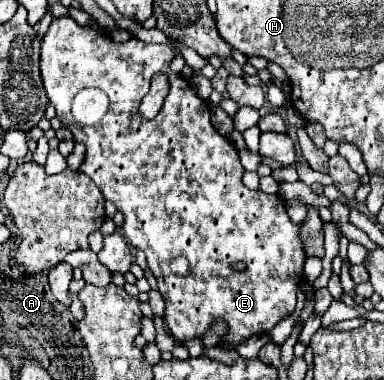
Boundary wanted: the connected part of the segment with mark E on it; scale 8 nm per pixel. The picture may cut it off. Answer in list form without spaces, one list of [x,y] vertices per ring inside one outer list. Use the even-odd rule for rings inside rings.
[[[60,17],[60,19],[54,19],[54,21],[52,21],[48,33],[46,33],[44,39],[42,39],[40,72],[44,89],[46,89],[46,93],[48,93],[48,99],[50,99],[50,103],[56,107],[56,117],[62,121],[62,125],[66,125],[66,127],[72,131],[76,143],[84,143],[84,145],[86,145],[86,159],[84,159],[84,163],[80,165],[80,171],[86,173],[86,175],[98,185],[98,189],[102,191],[102,195],[104,195],[106,201],[112,201],[112,203],[118,207],[118,211],[124,213],[126,221],[124,221],[124,225],[122,225],[122,233],[126,235],[126,239],[128,239],[136,249],[142,247],[144,253],[146,253],[148,269],[150,269],[152,275],[156,277],[156,281],[158,281],[158,291],[160,291],[160,295],[162,295],[164,301],[166,301],[164,323],[166,323],[166,327],[170,329],[172,337],[174,337],[176,341],[186,341],[186,339],[192,339],[192,337],[202,337],[204,331],[206,331],[216,319],[224,319],[224,321],[228,323],[228,327],[230,327],[230,333],[228,333],[226,337],[222,337],[222,347],[224,347],[224,349],[232,349],[232,347],[236,347],[238,343],[242,343],[244,339],[248,339],[248,337],[252,337],[252,335],[256,335],[256,333],[268,333],[280,319],[284,319],[286,315],[290,315],[290,313],[294,311],[294,307],[296,307],[296,287],[300,285],[302,275],[304,275],[306,253],[304,253],[304,247],[302,247],[302,241],[300,241],[300,225],[294,225],[294,223],[290,221],[290,217],[288,217],[288,213],[286,213],[286,207],[284,207],[284,203],[280,201],[280,197],[278,197],[278,195],[268,195],[268,193],[262,193],[262,191],[250,191],[250,189],[246,189],[246,187],[242,185],[244,167],[240,165],[238,151],[236,151],[234,145],[232,145],[226,137],[222,137],[222,135],[214,129],[214,125],[210,123],[210,107],[206,105],[206,101],[196,95],[194,87],[192,87],[188,81],[184,81],[178,73],[174,73],[174,71],[170,69],[170,63],[172,63],[174,57],[176,57],[176,53],[170,49],[170,45],[146,45],[146,43],[142,43],[142,41],[136,39],[136,37],[132,37],[132,39],[126,41],[126,43],[116,43],[116,41],[112,41],[112,37],[110,37],[108,33],[104,33],[104,31],[94,31],[94,29],[80,27],[72,17]],[[158,71],[168,73],[168,77],[170,77],[170,93],[168,93],[168,97],[166,97],[166,101],[164,101],[162,111],[160,111],[152,121],[148,121],[148,119],[144,119],[144,117],[138,113],[138,107],[140,107],[142,97],[148,93],[152,75],[158,73]],[[86,87],[96,87],[96,89],[104,91],[104,93],[108,95],[108,99],[110,99],[110,109],[108,109],[108,113],[106,113],[106,115],[102,117],[102,121],[96,123],[96,125],[76,125],[76,121],[74,121],[74,117],[72,117],[72,113],[70,113],[70,105],[72,105],[72,99],[74,99],[76,91],[86,89]],[[178,255],[184,255],[184,257],[188,257],[188,261],[190,261],[190,275],[186,275],[186,277],[178,277],[178,275],[174,275],[174,273],[168,269],[168,267],[170,267],[170,261],[172,261],[174,257],[178,257]],[[236,261],[246,263],[246,271],[244,271],[244,273],[238,273],[238,271],[234,271],[234,269],[230,267],[230,265],[236,263]]]

